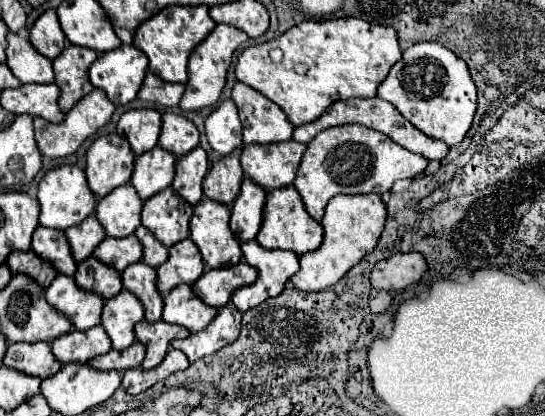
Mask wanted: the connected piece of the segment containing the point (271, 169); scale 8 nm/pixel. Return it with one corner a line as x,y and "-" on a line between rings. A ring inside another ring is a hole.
285,140
275,144
245,144
241,154
243,172
267,192
293,184
307,144

